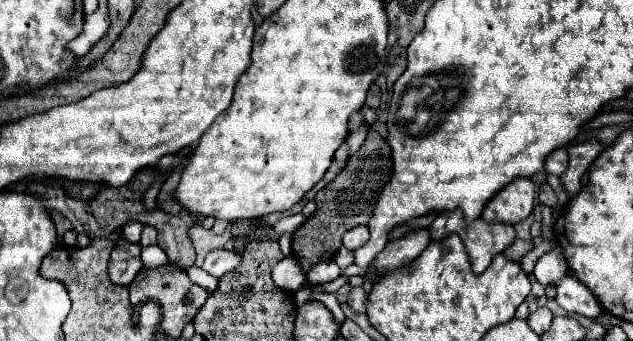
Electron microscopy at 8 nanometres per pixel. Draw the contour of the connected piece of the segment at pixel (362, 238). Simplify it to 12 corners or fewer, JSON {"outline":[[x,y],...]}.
{"outline":[[352,227],[344,247],[354,251],[370,239],[368,227]]}

